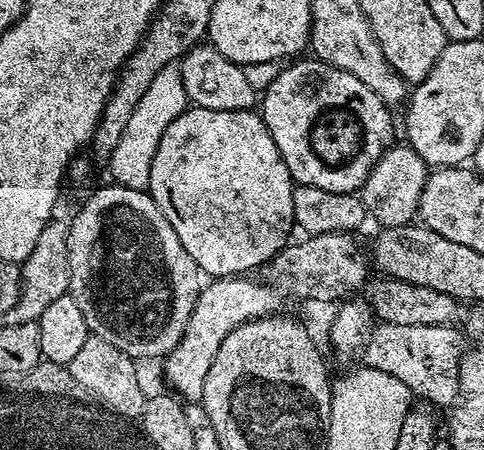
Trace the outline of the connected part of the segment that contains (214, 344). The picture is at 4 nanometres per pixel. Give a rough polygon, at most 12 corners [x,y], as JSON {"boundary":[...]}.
{"boundary":[[243,275],[208,280],[162,362],[184,402],[202,402],[221,339],[280,312],[280,294]]}

